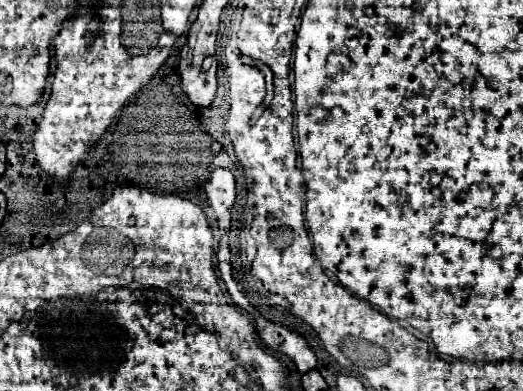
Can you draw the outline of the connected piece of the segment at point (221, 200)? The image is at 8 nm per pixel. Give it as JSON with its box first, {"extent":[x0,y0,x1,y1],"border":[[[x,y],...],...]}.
{"extent":[204,169,236,229],"border":[[[214,169],[210,179],[204,183],[208,203],[216,213],[218,229],[230,229],[230,209],[236,199],[236,183],[230,169]]]}

